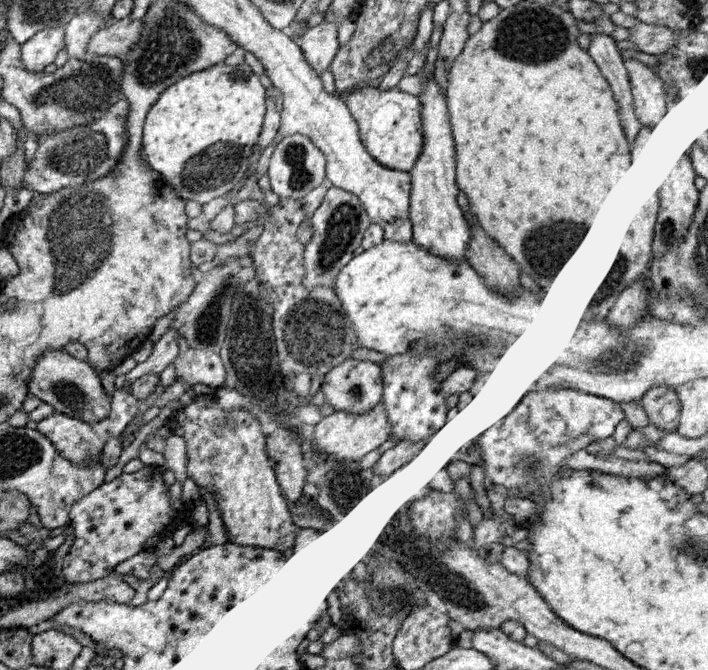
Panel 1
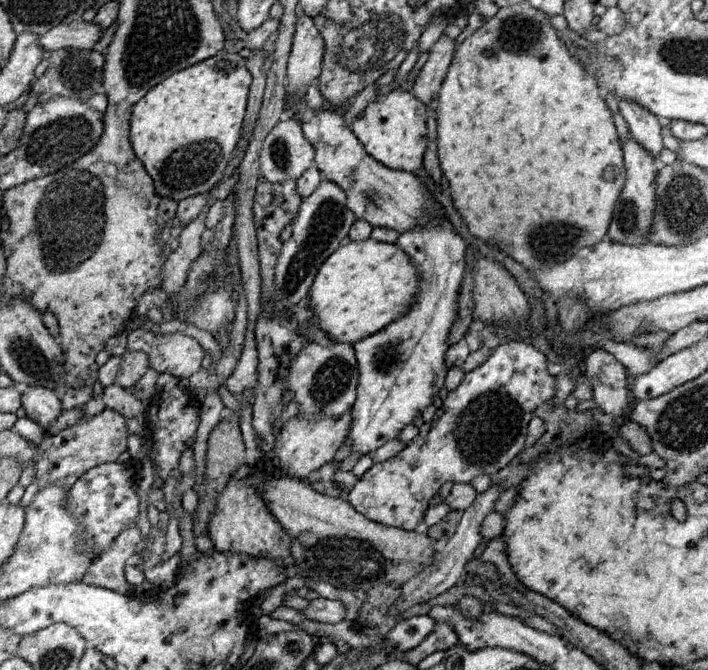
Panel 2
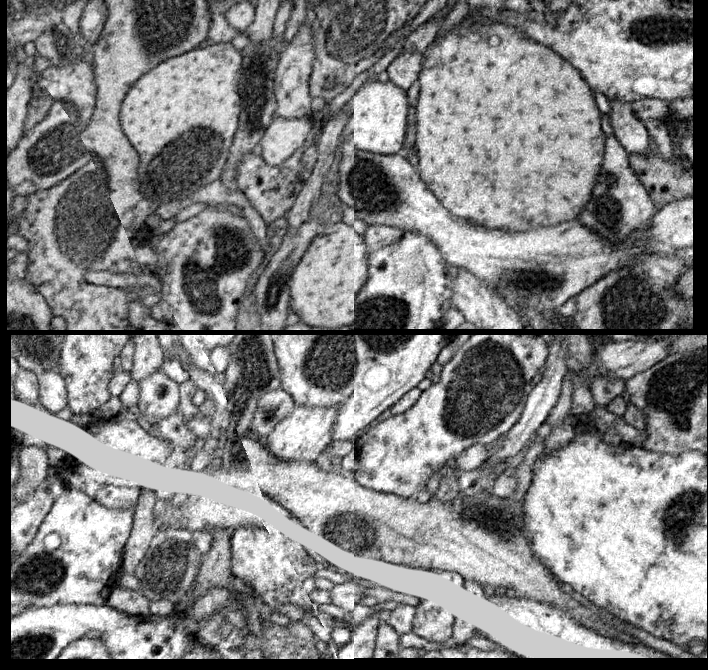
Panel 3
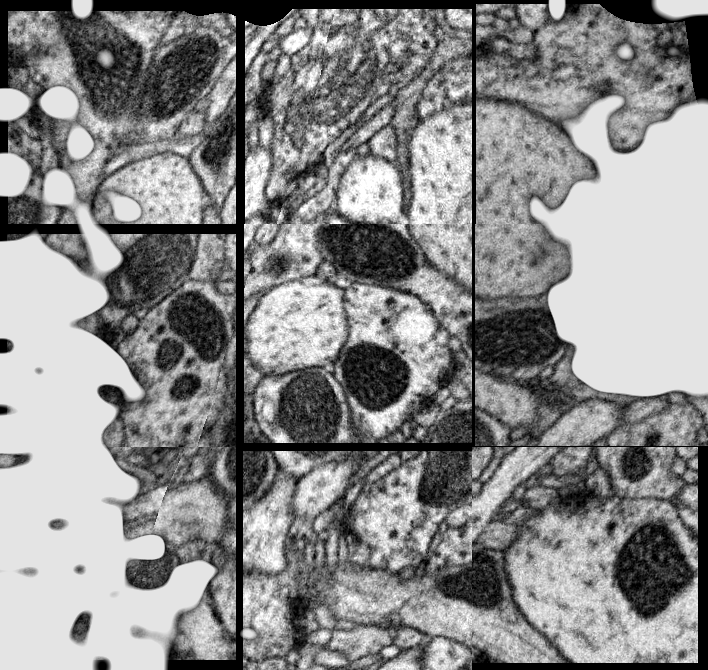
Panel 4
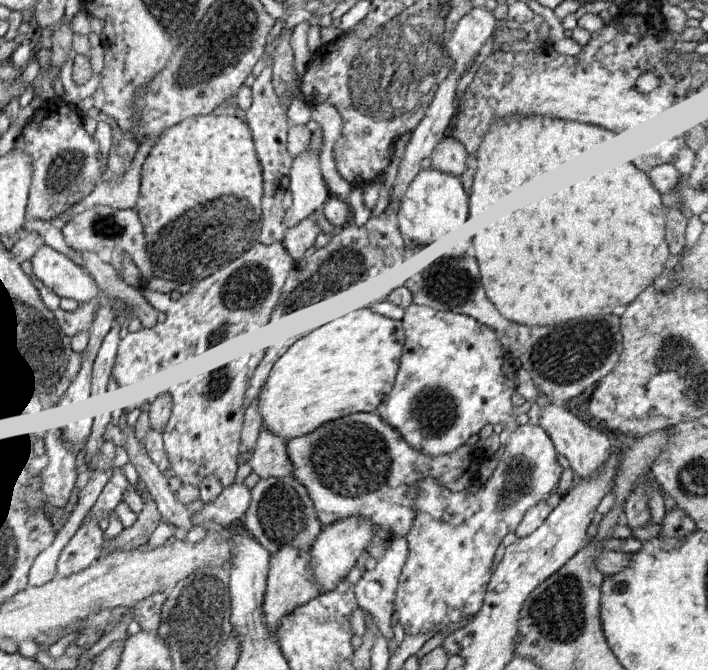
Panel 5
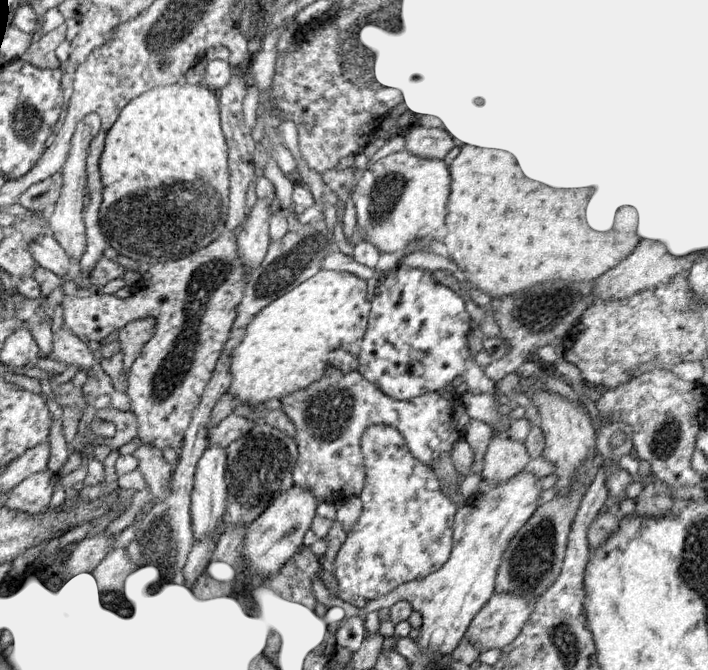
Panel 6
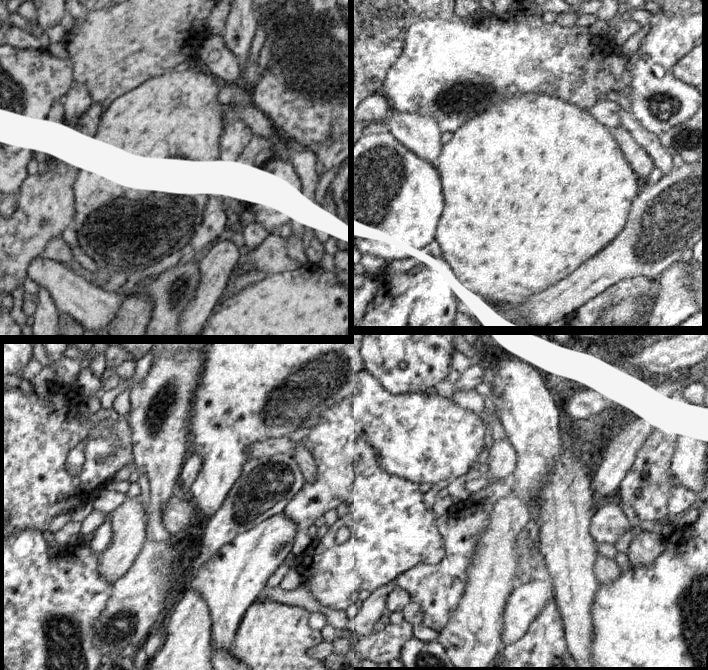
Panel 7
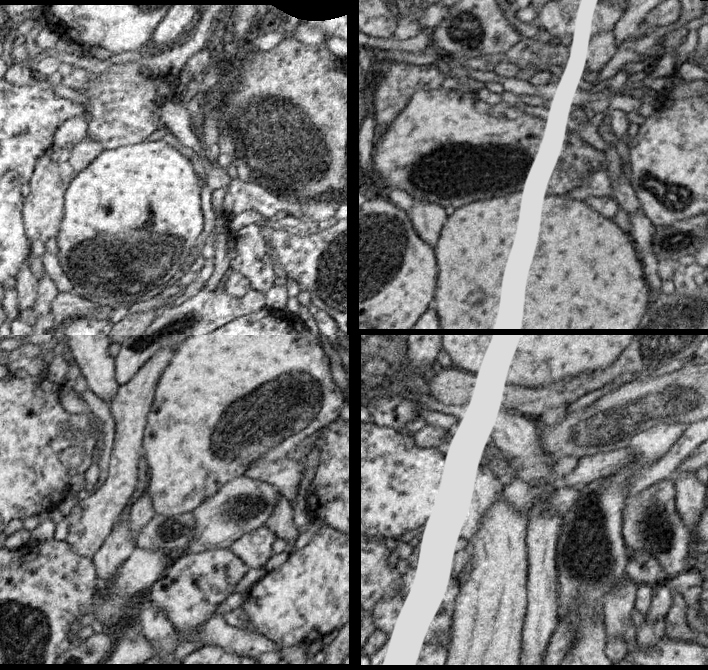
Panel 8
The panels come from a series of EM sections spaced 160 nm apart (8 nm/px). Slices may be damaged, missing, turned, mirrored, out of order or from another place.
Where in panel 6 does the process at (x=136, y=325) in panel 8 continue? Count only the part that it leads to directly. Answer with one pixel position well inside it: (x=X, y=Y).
(x=133, y=337)

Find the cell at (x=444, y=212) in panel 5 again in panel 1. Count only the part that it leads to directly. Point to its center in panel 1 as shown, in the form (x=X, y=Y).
(x=390, y=123)

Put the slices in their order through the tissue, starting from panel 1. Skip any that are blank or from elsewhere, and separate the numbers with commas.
1, 2, 3, 4, 5, 6, 7, 8

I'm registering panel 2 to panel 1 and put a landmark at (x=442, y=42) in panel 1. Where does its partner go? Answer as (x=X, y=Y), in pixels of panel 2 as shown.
(x=436, y=36)

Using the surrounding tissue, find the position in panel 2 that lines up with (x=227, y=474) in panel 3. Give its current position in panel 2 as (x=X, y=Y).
(x=205, y=475)

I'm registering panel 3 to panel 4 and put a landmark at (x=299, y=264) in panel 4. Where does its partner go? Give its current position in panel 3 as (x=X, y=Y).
(x=333, y=214)

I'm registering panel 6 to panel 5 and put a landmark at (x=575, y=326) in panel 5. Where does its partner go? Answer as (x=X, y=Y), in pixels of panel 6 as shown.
(x=552, y=280)

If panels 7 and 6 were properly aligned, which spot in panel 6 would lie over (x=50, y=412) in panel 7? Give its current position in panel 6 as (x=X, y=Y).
(x=55, y=384)

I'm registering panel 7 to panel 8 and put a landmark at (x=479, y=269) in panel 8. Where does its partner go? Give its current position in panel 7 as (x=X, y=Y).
(x=482, y=201)

